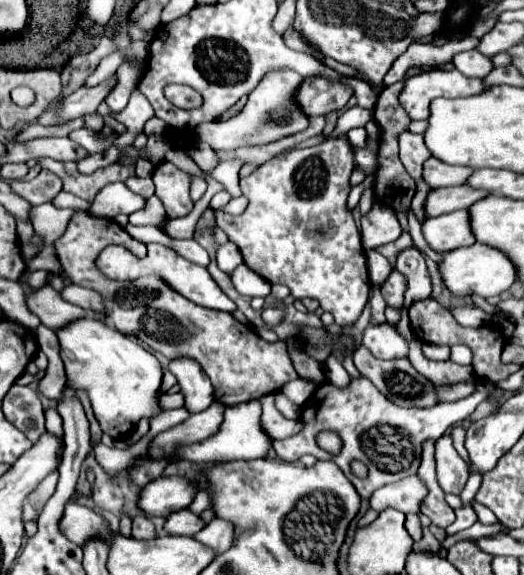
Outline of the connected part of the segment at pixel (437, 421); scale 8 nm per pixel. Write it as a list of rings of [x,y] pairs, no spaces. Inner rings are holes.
[[[365,377],[353,379],[351,385],[345,389],[339,389],[331,383],[323,383],[303,407],[303,413],[301,413],[301,421],[305,423],[303,431],[283,441],[275,441],[273,443],[275,453],[279,459],[289,463],[299,461],[299,457],[307,453],[315,455],[317,459],[335,461],[341,467],[341,471],[347,475],[347,479],[355,485],[357,493],[363,499],[369,499],[375,489],[395,483],[401,477],[415,475],[421,463],[423,443],[429,439],[439,439],[451,425],[469,417],[479,403],[487,401],[487,397],[491,397],[497,391],[497,385],[493,381],[477,379],[477,385],[479,389],[475,389],[471,397],[459,399],[453,403],[440,403],[431,409],[405,409],[405,407],[397,407],[387,397],[383,397],[375,389],[375,385]],[[323,429],[335,431],[341,437],[343,447],[337,455],[323,451],[317,445],[317,435]],[[353,459],[359,459],[369,467],[367,479],[357,479],[349,471],[349,463]]]

